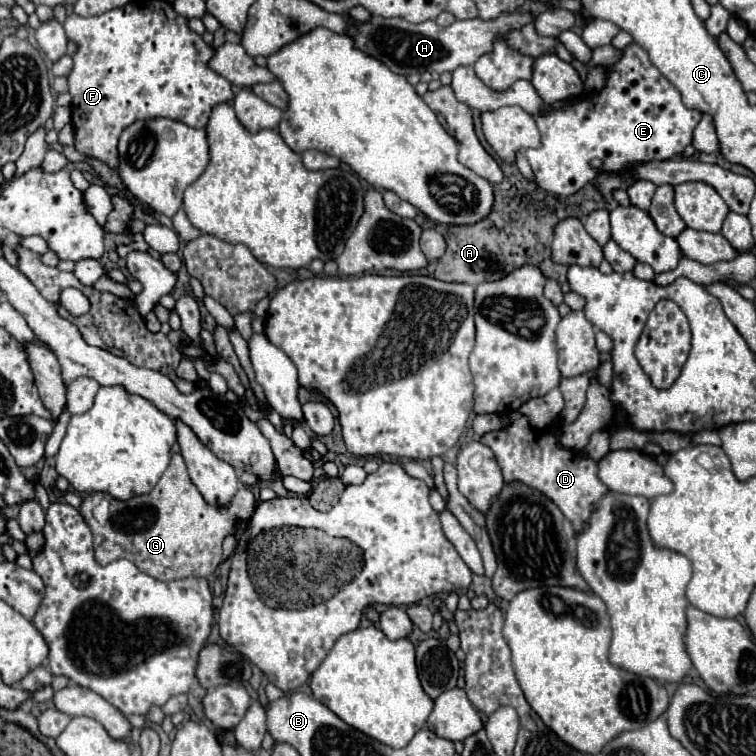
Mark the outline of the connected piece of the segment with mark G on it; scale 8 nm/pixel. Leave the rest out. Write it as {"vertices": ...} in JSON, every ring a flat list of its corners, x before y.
{"vertices":[[178,453,172,455,166,473,160,477,158,485,148,495,138,495,138,497,132,497,128,501,116,499,114,517,108,521,108,525,100,525,92,517,92,509,98,505,100,499,102,499,102,493,90,493,82,501,82,507,80,507,80,513,86,519,86,523,90,525,92,535,94,535,96,561,100,565,108,565,116,559,128,559,142,573,146,573,150,577,156,577,156,579,162,579,162,581,172,581,172,579,182,579,182,577,210,577,222,561,222,541,224,541,224,537,228,533,234,533,234,519,236,517,250,519,250,515,254,513,254,495,248,487,238,489,238,493,234,495,234,501,228,509,208,505,204,501,204,497,200,495,200,491,196,489,196,485,190,481,188,471,186,471,186,463]]}

